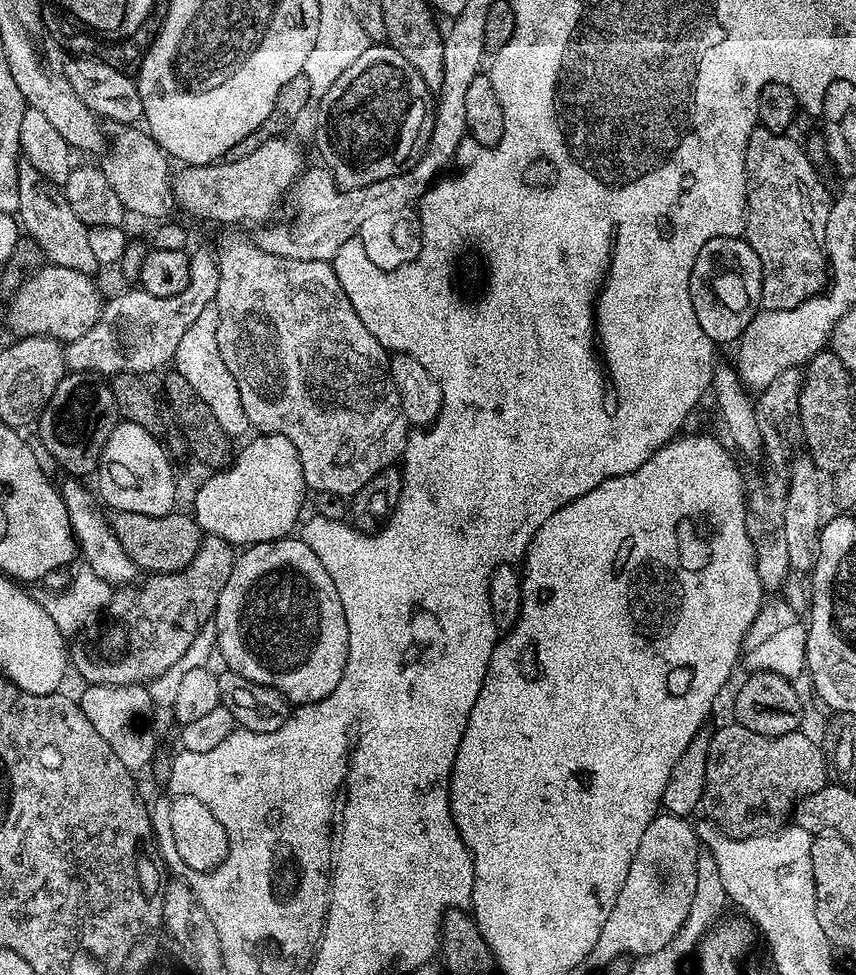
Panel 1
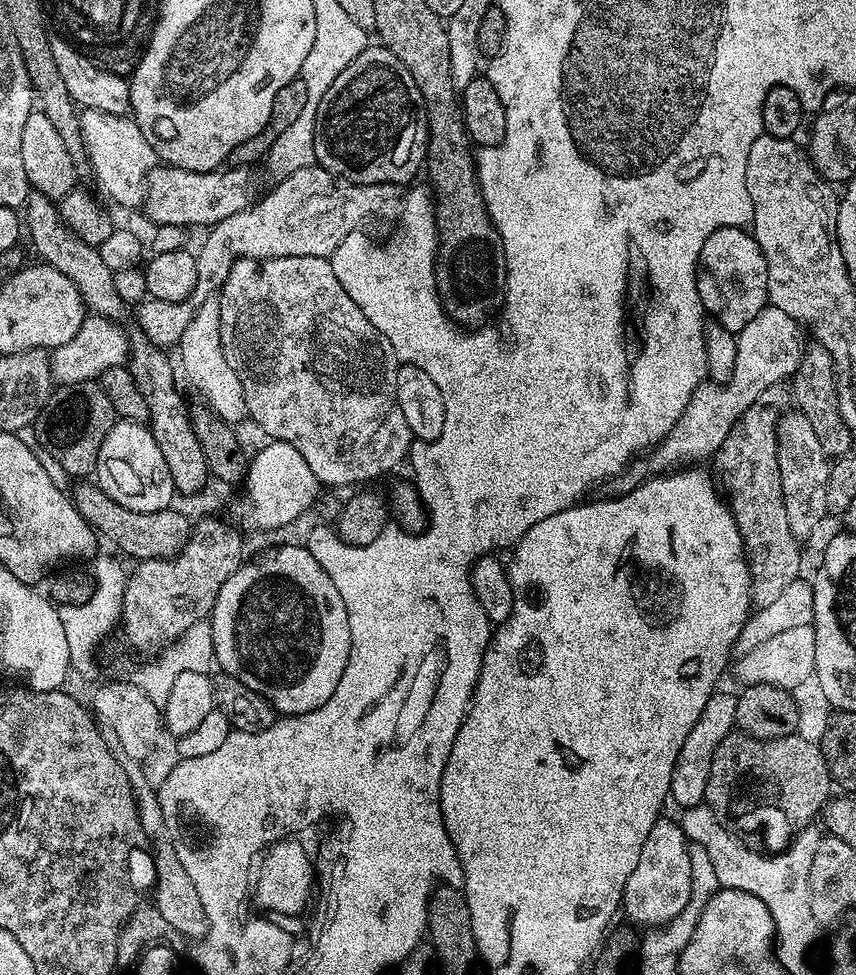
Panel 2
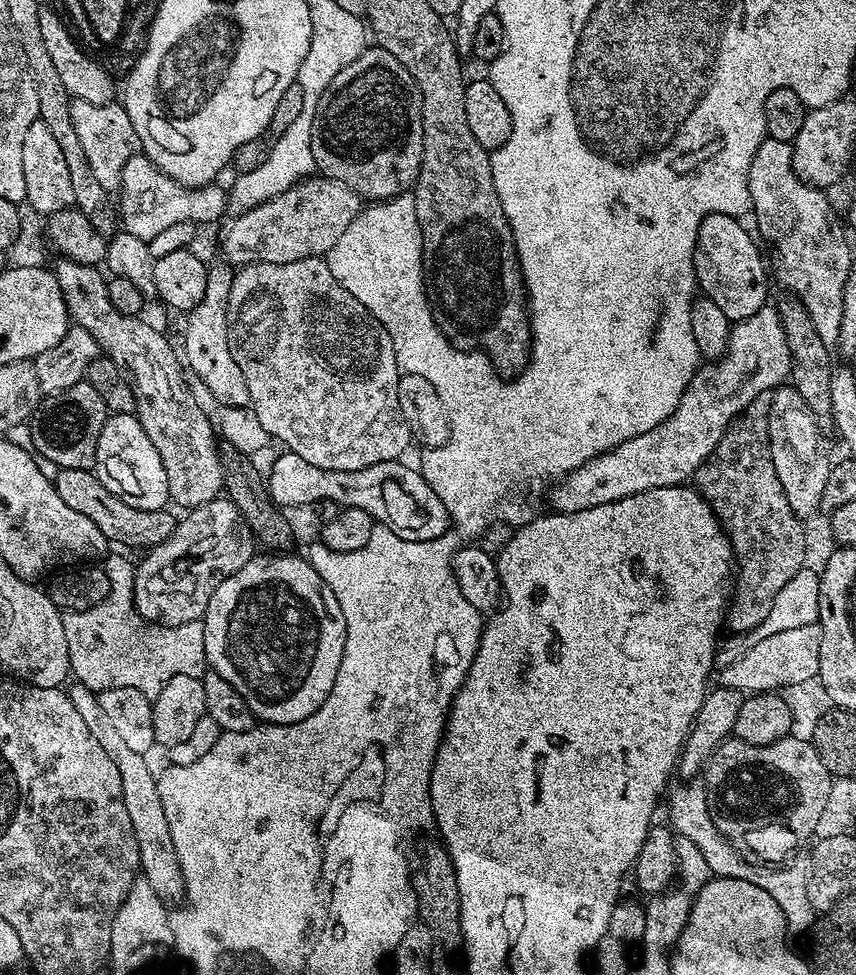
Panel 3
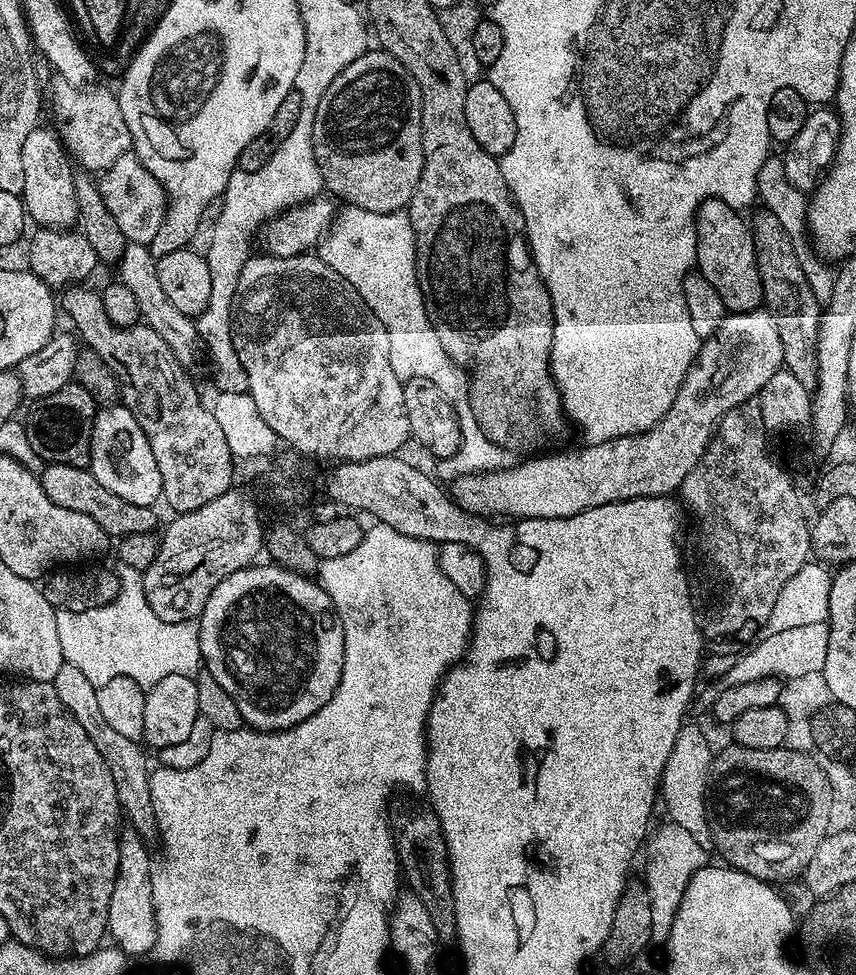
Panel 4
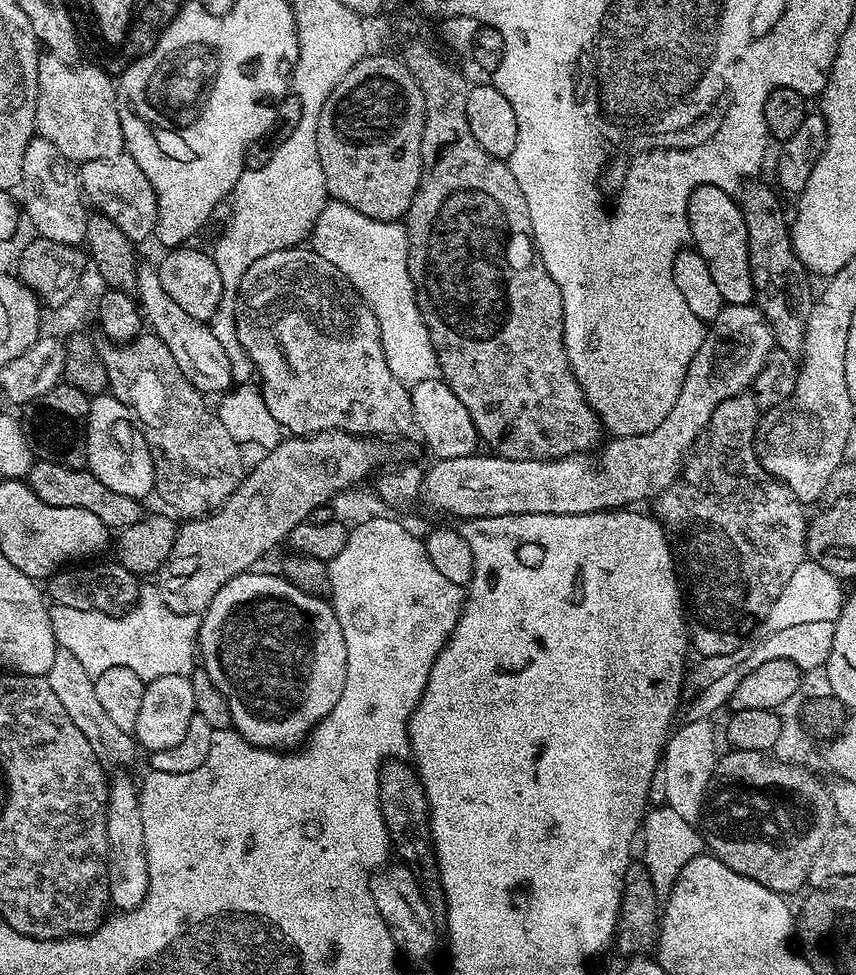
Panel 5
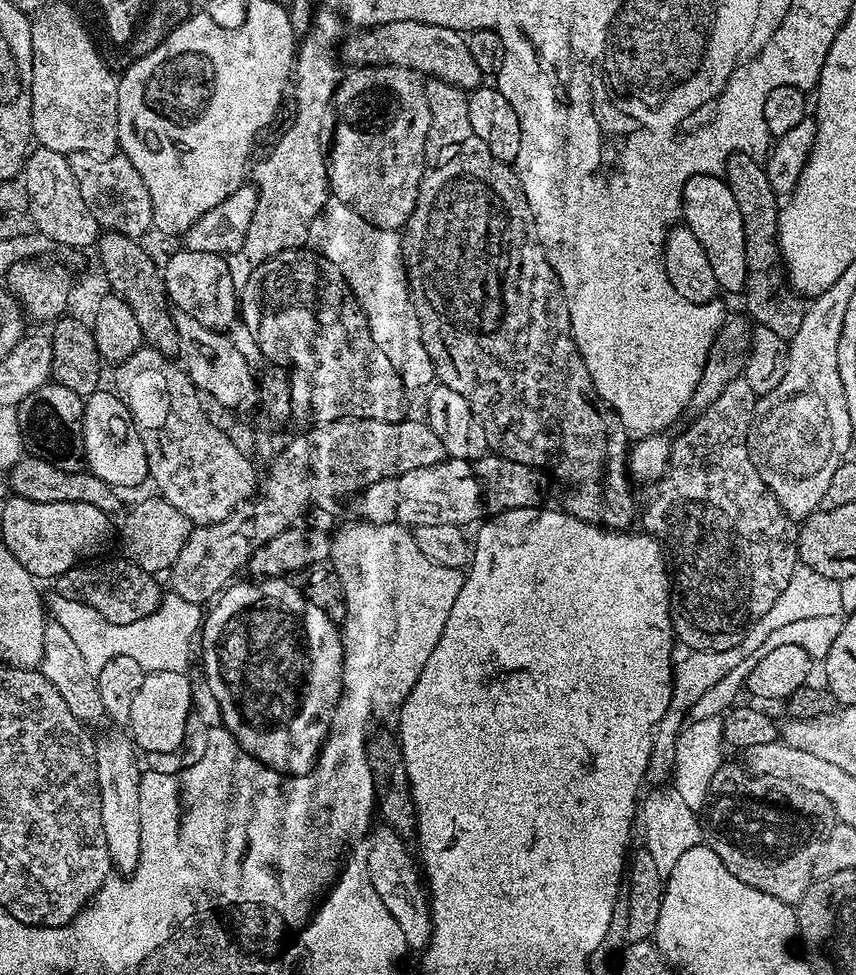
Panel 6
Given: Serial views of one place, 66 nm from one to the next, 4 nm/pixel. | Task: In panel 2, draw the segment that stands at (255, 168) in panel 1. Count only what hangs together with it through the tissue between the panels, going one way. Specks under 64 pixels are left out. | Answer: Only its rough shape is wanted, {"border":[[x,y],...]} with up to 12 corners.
{"border":[[248,168],[150,170],[156,226],[211,226],[248,207]]}

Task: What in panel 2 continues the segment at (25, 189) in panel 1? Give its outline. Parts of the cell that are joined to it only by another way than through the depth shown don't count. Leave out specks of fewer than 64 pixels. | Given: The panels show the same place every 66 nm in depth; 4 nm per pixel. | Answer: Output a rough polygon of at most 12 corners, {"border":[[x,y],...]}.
{"border":[[29,191],[26,232],[43,263],[78,286],[91,315],[126,312],[99,247]]}

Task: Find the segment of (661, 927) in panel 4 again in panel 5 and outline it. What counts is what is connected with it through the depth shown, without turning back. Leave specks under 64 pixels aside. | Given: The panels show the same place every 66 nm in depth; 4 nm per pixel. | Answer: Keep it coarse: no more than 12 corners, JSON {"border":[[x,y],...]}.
{"border":[[666,770],[650,782],[642,862],[667,897],[705,851],[701,829],[666,805]]}

